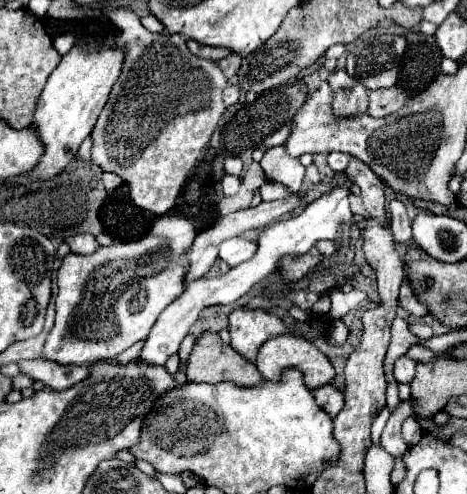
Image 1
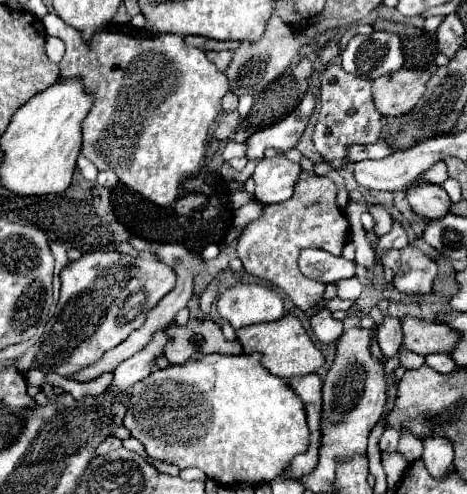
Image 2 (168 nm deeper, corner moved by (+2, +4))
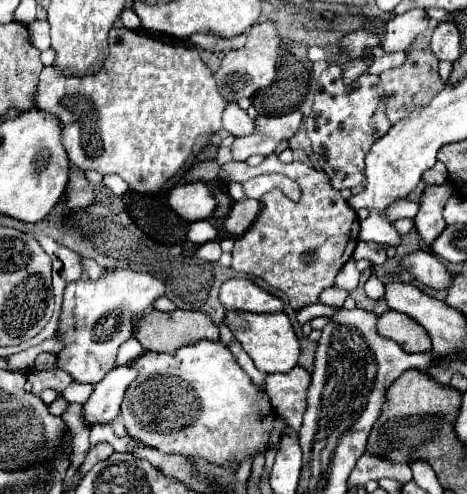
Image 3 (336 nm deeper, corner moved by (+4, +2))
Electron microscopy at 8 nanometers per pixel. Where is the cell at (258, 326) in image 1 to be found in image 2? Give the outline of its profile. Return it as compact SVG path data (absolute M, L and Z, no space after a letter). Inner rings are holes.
M243 283L219 295L217 311L225 321L233 325L235 331L249 325L271 323L285 315L281 295L261 285L243 285Z

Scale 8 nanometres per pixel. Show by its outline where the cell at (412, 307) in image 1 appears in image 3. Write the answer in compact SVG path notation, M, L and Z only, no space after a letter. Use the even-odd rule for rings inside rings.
M417 251L403 259L405 271L409 271L419 283L431 289L447 289L451 283L451 273L447 271L445 263L439 261L433 253Z

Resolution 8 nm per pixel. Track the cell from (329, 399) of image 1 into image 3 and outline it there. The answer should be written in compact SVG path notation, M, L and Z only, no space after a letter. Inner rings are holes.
M295 365L289 373L269 373L265 381L265 391L275 413L283 415L293 431L299 431L301 427L309 379L311 375L303 367Z

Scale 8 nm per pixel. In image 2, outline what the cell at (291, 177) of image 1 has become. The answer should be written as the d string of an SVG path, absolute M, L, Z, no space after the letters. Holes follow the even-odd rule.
M283 153L259 161L253 173L253 181L257 185L255 199L265 205L287 201L293 195L299 175L301 175L301 165L289 161Z

